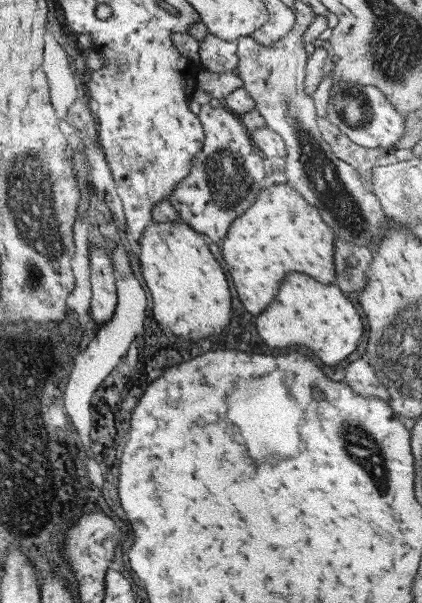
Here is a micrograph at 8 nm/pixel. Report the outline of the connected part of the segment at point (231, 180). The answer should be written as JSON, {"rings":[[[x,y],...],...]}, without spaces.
{"rings":[[[201,105],[198,115],[205,140],[202,151],[193,159],[190,173],[171,191],[169,202],[194,231],[208,235],[221,245],[232,221],[242,215],[266,187],[269,164],[263,152],[251,140],[241,119],[227,107]]]}

